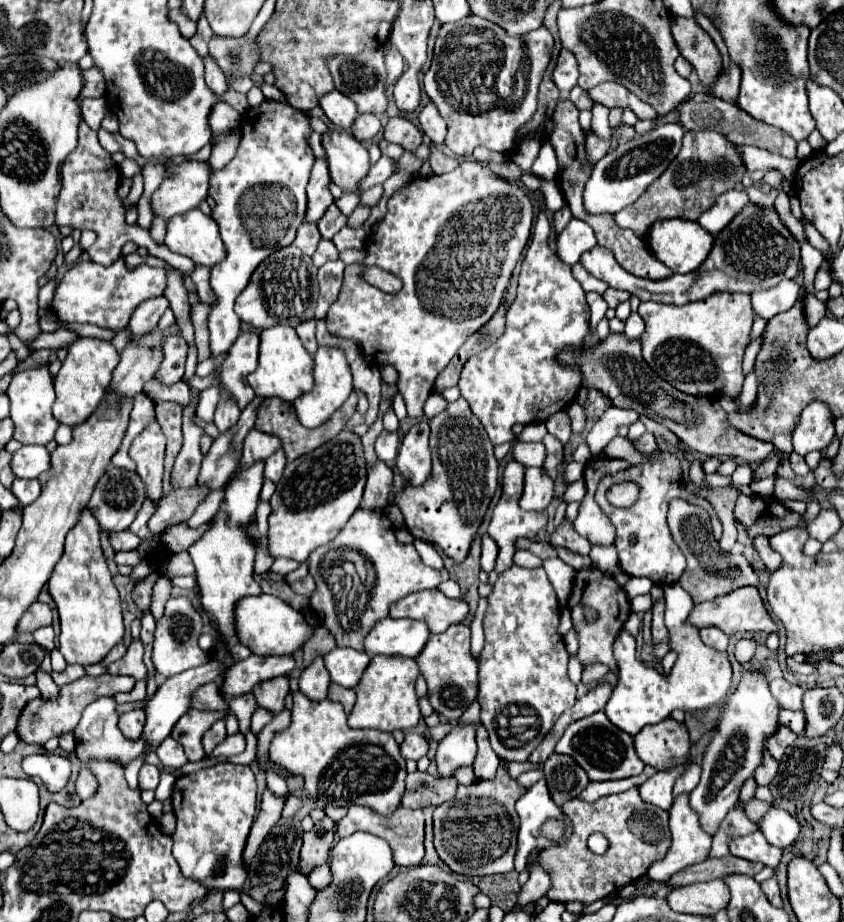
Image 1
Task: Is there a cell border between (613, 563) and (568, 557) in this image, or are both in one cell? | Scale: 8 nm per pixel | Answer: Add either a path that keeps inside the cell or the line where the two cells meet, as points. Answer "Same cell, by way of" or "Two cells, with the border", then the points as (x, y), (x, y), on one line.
Two cells, with the border (589, 555), (591, 557), (593, 565)

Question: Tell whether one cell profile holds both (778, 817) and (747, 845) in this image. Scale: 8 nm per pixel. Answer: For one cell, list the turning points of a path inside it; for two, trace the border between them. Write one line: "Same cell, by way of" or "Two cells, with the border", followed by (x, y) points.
Two cells, with the border (758, 829), (760, 829), (761, 832), (763, 832), (763, 836), (765, 836), (769, 844), (772, 844), (773, 846), (776, 846), (780, 849), (784, 849)

